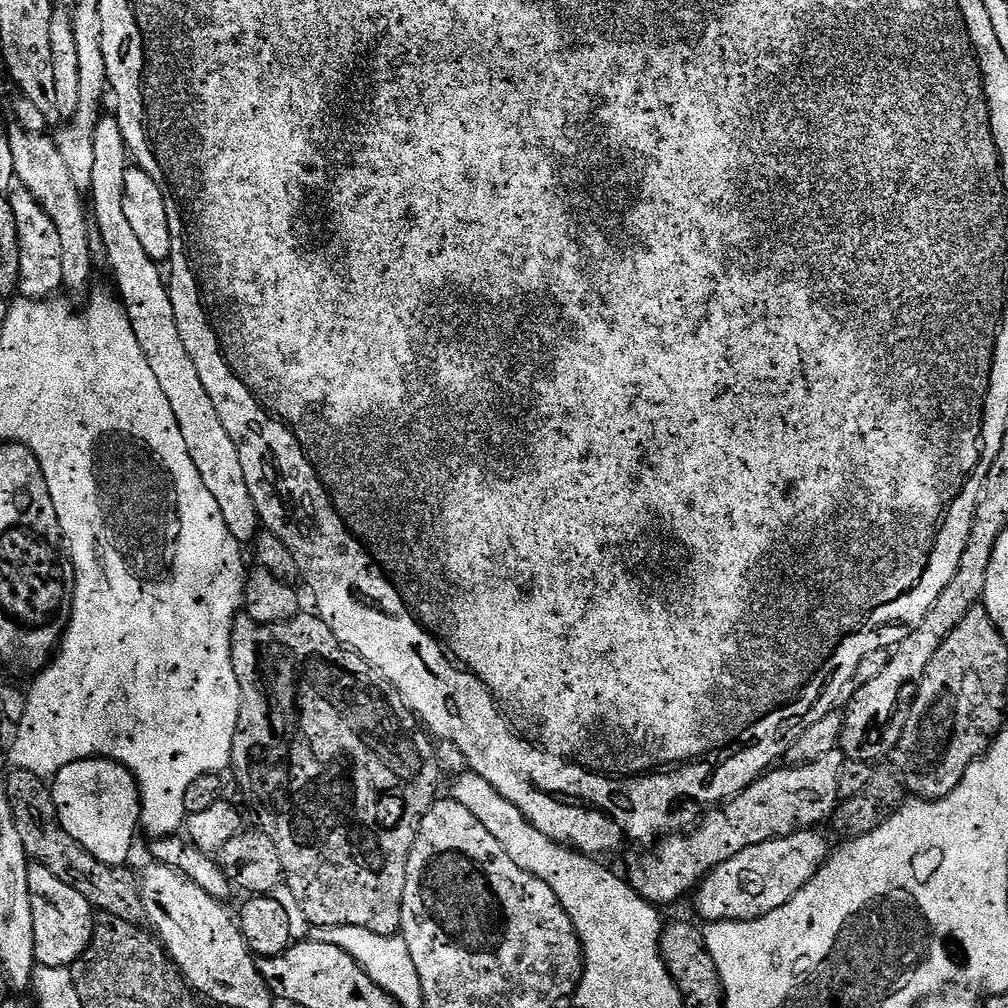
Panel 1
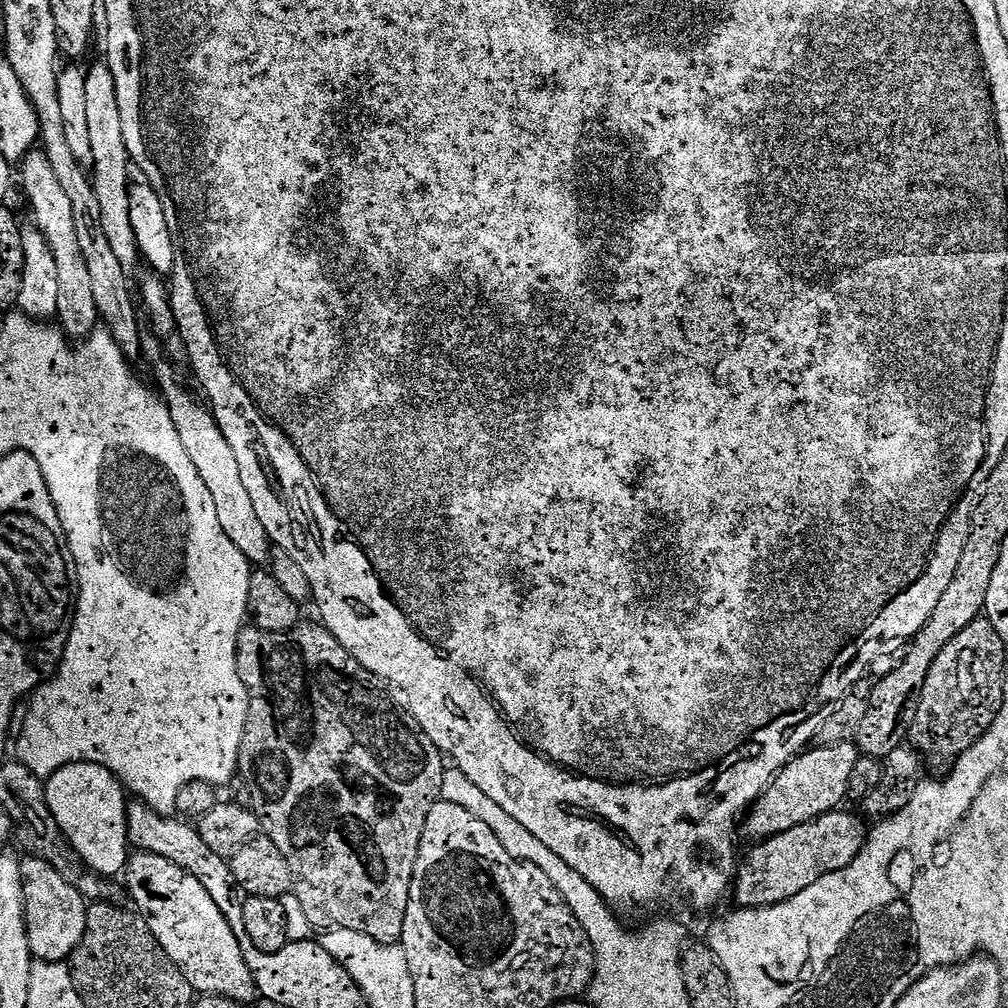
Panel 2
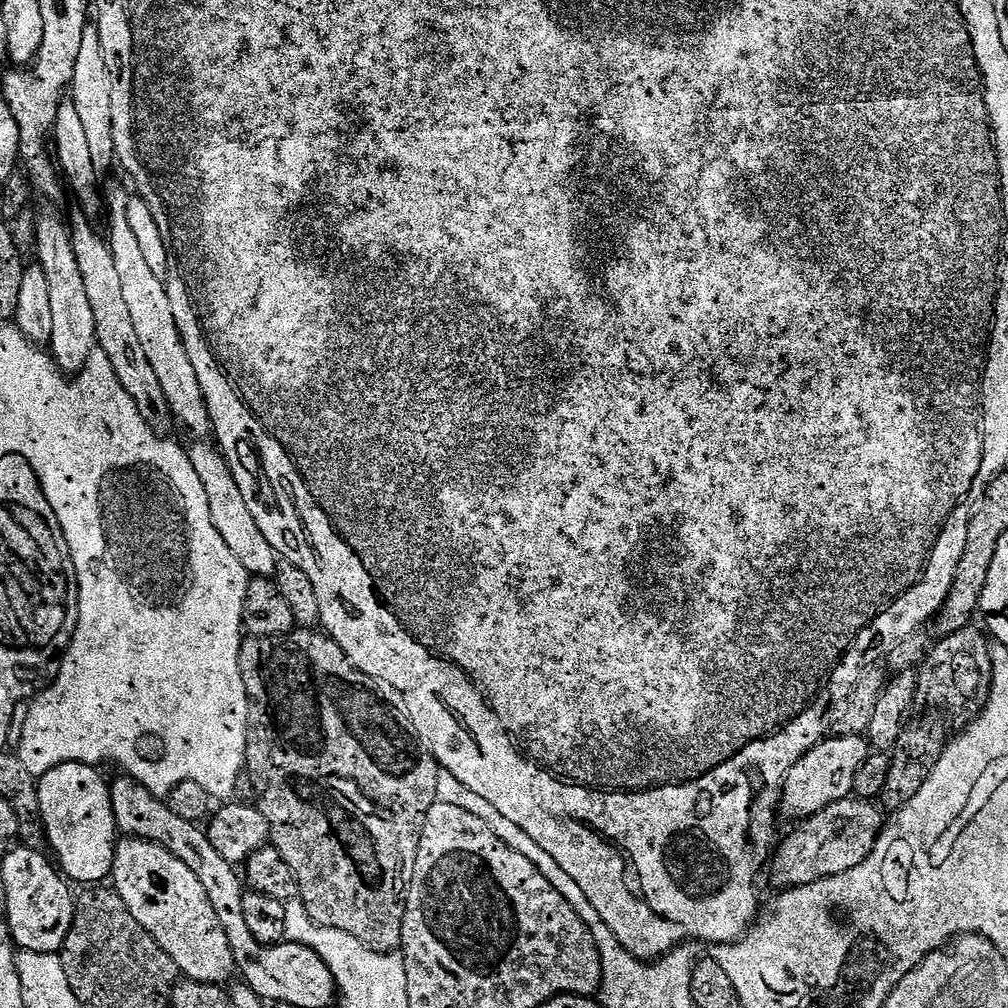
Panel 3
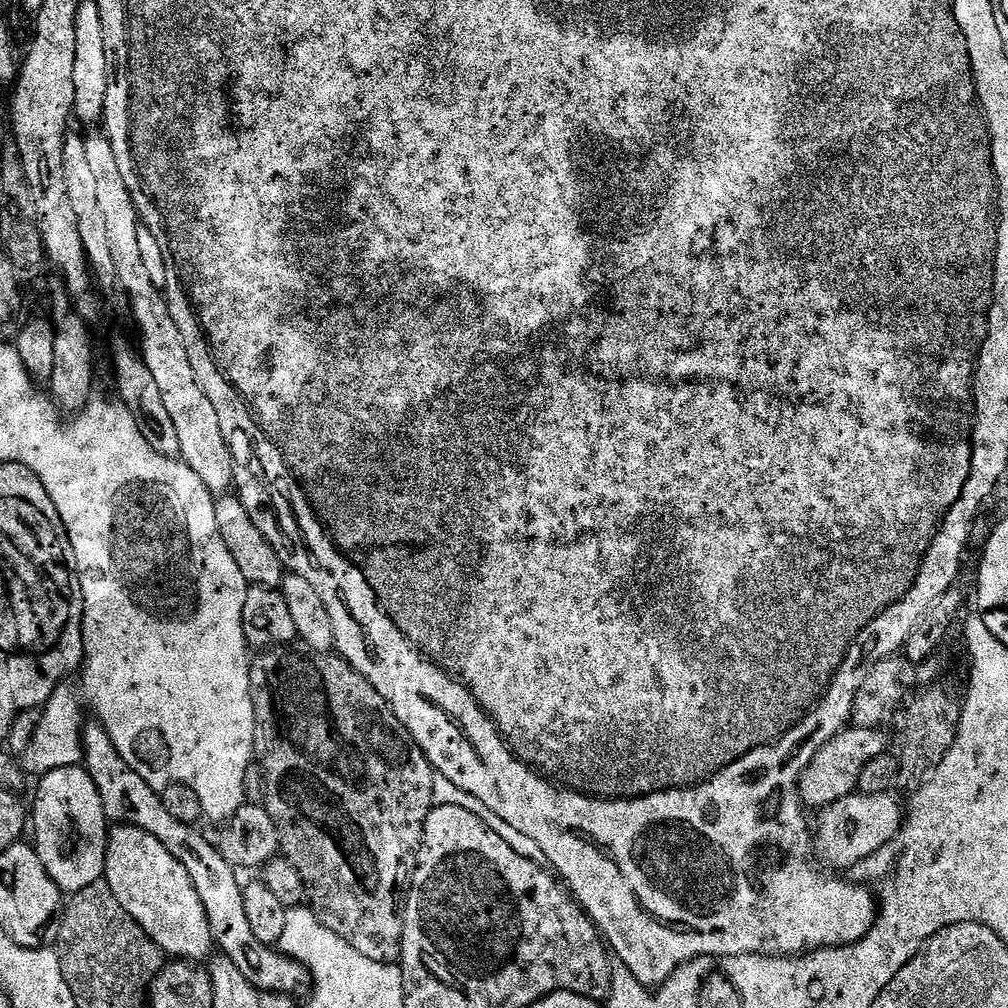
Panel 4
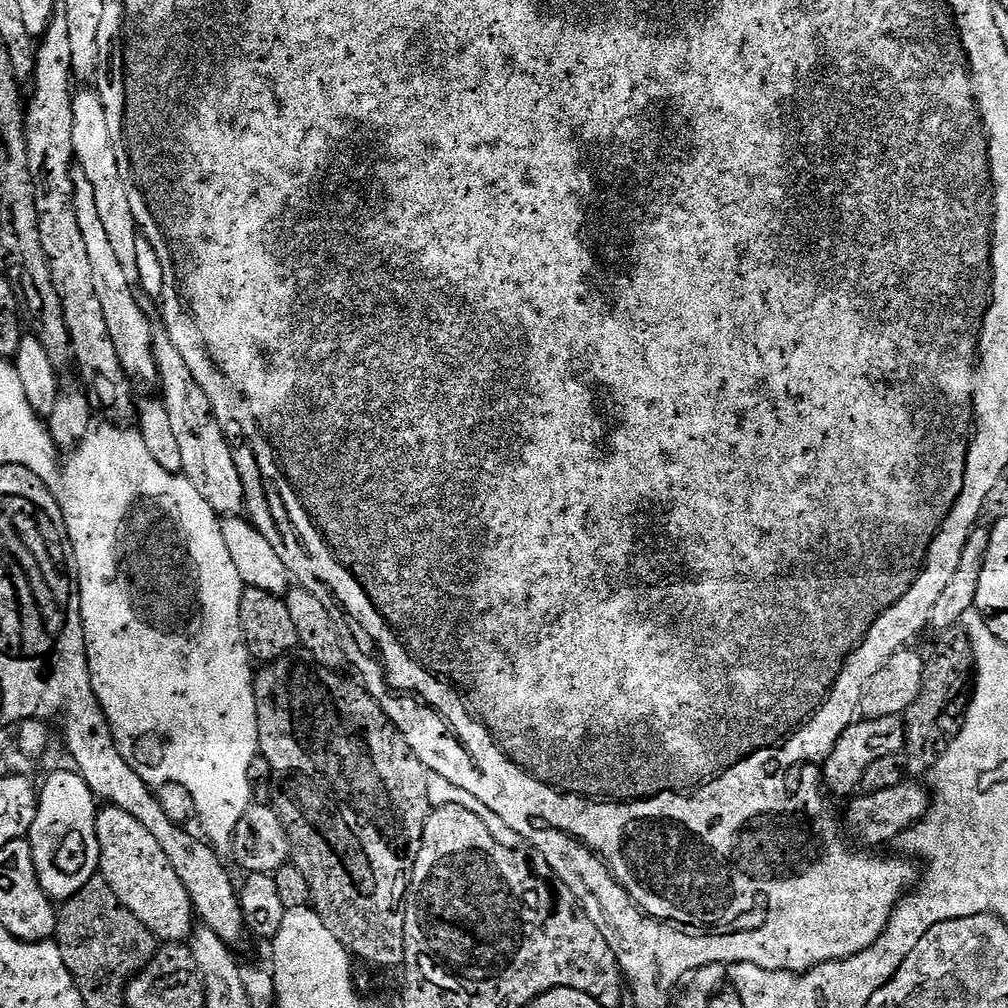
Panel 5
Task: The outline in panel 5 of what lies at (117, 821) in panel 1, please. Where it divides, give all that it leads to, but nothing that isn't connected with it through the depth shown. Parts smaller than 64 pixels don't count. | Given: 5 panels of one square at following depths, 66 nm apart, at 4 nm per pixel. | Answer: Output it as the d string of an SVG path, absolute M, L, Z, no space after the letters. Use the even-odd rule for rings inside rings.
M52 772L38 788L40 805L27 834L34 870L42 890L54 902L69 900L100 870L100 846L95 832L98 801L79 772Z

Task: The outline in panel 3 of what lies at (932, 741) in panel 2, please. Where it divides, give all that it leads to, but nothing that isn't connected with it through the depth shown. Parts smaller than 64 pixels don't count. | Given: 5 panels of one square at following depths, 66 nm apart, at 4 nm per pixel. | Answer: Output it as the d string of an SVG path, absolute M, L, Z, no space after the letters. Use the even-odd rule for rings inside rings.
M969 626L954 636L943 637L940 645L937 648L935 645L919 665L918 692L936 707L933 709L953 712L956 716L979 716L992 684L992 650L989 637L977 628Z

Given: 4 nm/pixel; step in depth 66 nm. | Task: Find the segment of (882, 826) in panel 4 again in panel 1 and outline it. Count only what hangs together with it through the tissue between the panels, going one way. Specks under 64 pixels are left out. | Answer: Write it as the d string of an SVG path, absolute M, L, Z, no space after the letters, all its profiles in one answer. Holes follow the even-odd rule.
M805 830L774 838L770 842L750 846L742 850L742 854L734 854L734 858L722 862L714 871L708 873L695 889L696 912L701 916L701 921L717 924L723 920L756 920L759 916L786 906L786 902L790 902L790 898L794 898L794 894L798 894L798 890L802 890L802 886L806 886L806 882L810 882L814 874L818 874L818 870L830 855L830 847L828 848L827 842L818 833L816 830Z

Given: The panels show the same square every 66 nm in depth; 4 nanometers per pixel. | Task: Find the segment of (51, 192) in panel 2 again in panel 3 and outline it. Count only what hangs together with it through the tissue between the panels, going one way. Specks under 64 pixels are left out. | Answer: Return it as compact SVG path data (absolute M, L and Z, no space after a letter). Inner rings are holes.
M41 215L36 221L36 242L38 263L43 266L46 280L50 285L50 307L54 334L50 354L60 371L65 374L81 372L92 352L97 351L94 313L82 283L82 270L78 270L78 258L74 258L72 234L67 223L56 216Z

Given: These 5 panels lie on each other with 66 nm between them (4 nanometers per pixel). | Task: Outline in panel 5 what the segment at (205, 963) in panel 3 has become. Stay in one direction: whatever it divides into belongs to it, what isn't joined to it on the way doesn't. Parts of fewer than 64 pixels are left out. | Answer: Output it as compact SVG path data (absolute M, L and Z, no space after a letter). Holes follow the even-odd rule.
M105 805L96 815L95 832L100 846L99 875L106 878L110 890L118 894L122 906L156 936L157 941L178 944L187 941L194 931L192 899L182 886L178 870L162 854L154 834L124 810Z

